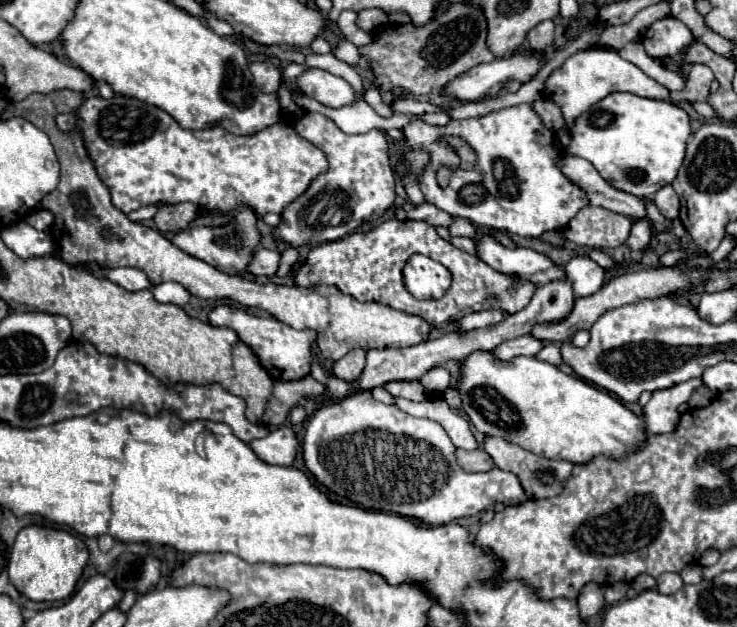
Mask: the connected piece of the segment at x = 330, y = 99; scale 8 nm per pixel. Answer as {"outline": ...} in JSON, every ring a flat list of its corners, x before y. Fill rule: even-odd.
{"outline":[[307,68,297,82,305,96,315,98,329,108,343,108,355,102,355,90,351,88,351,84,325,70]]}

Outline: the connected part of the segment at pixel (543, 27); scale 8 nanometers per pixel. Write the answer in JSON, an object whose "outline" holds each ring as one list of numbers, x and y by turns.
{"outline":[[543,20,539,22,529,34,527,34,529,46,533,50,547,50,553,46,553,22,551,20]]}

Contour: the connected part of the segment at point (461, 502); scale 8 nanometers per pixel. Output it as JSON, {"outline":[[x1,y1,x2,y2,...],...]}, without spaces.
{"outline":[[369,390,347,396,339,404,327,404,315,412,315,416,307,422,303,458,305,466,315,474,315,478,339,496,345,496,369,510,419,518,431,526,449,524,463,516,475,516,495,502,513,506,527,500,527,494,523,492,523,486,515,474,501,468,491,468,489,472,477,474,465,472,455,462,455,446,447,438,447,432,441,424,409,416,397,406,387,406,375,400]]}

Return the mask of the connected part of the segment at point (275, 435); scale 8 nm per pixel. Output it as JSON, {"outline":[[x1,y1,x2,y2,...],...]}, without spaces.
{"outline":[[281,426,263,440,253,440,249,446,263,462,277,466,291,466,299,452,299,440,291,426]]}

